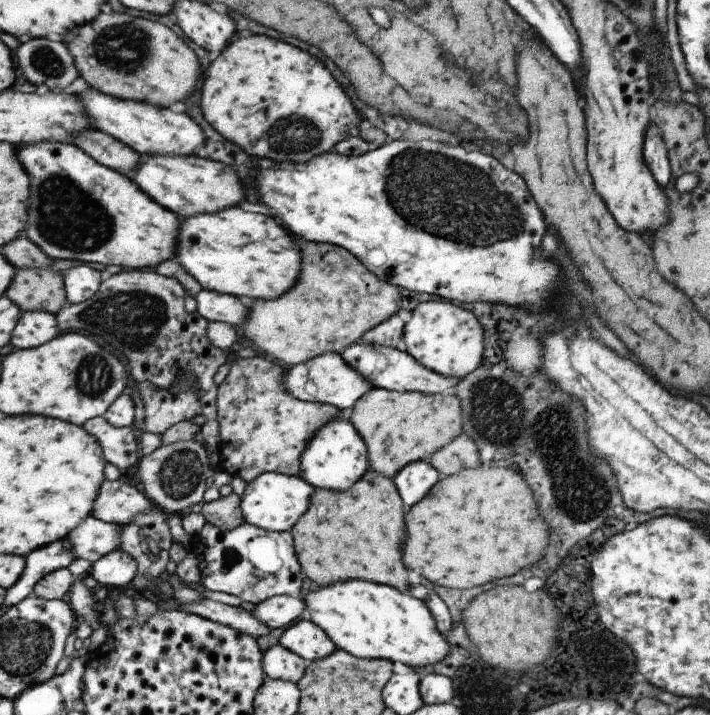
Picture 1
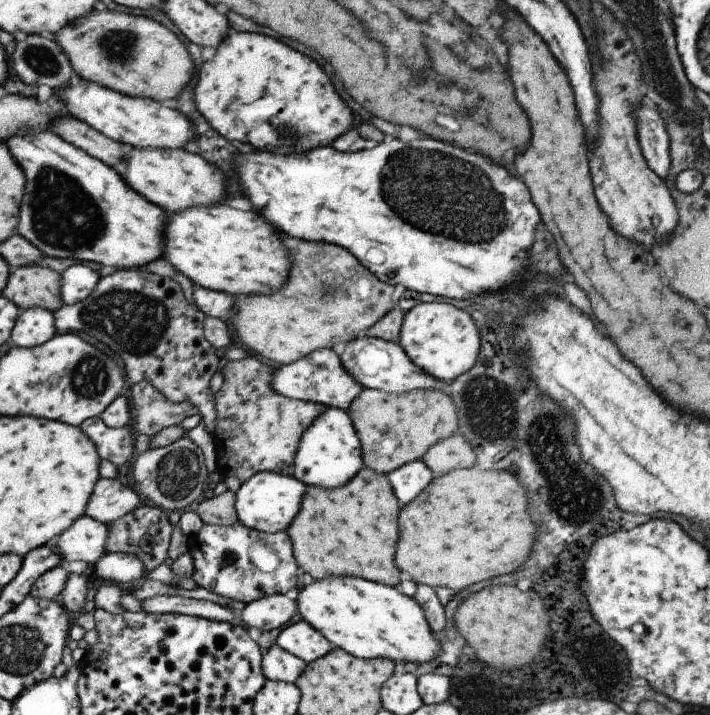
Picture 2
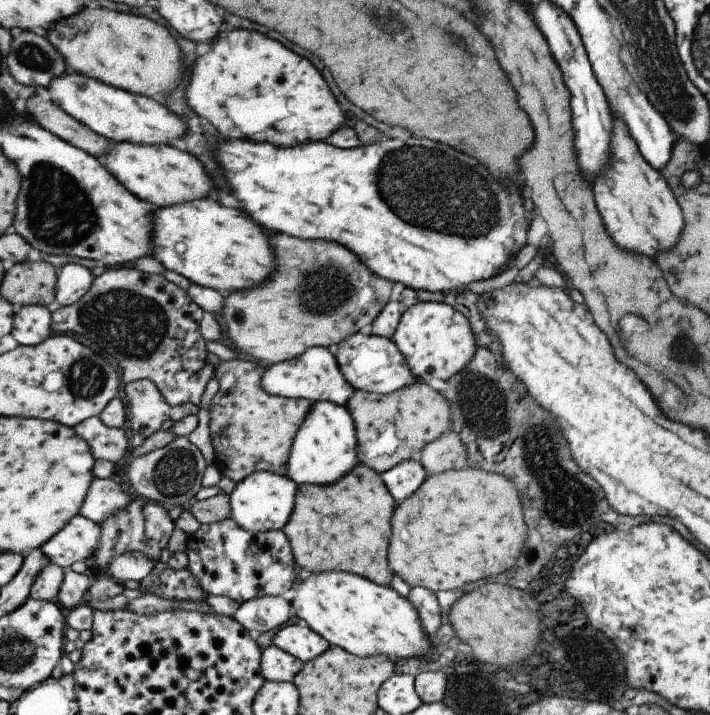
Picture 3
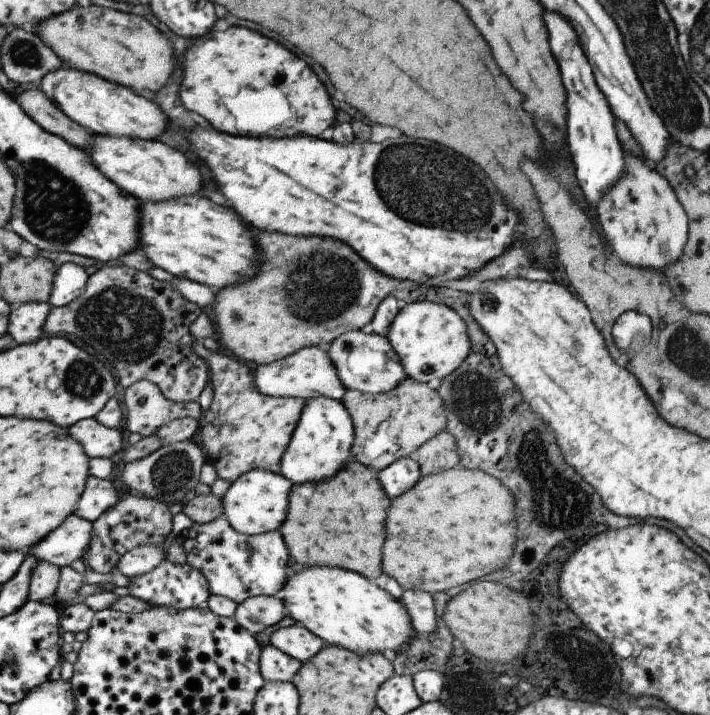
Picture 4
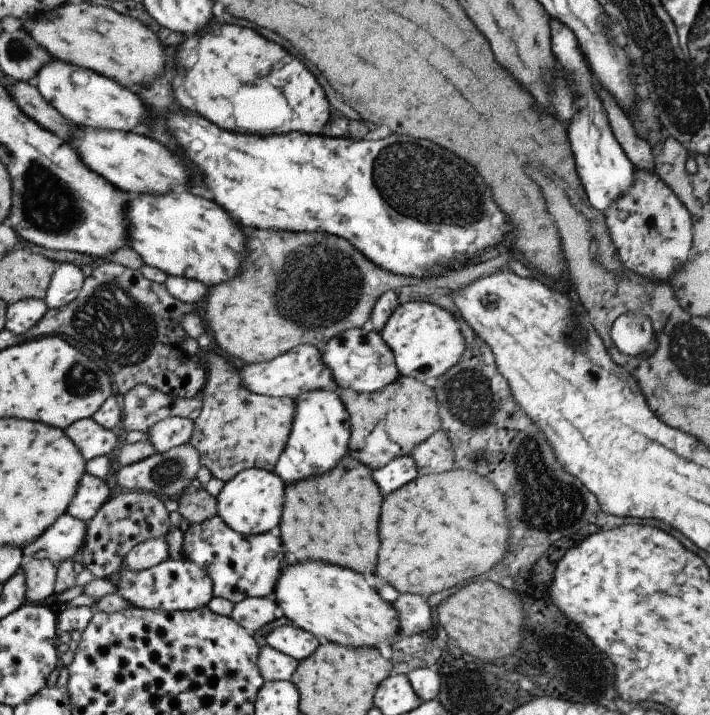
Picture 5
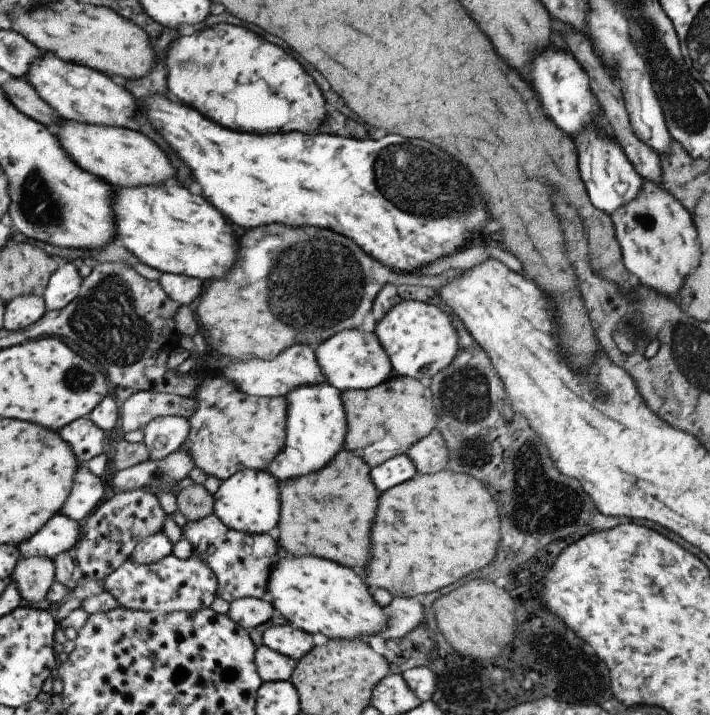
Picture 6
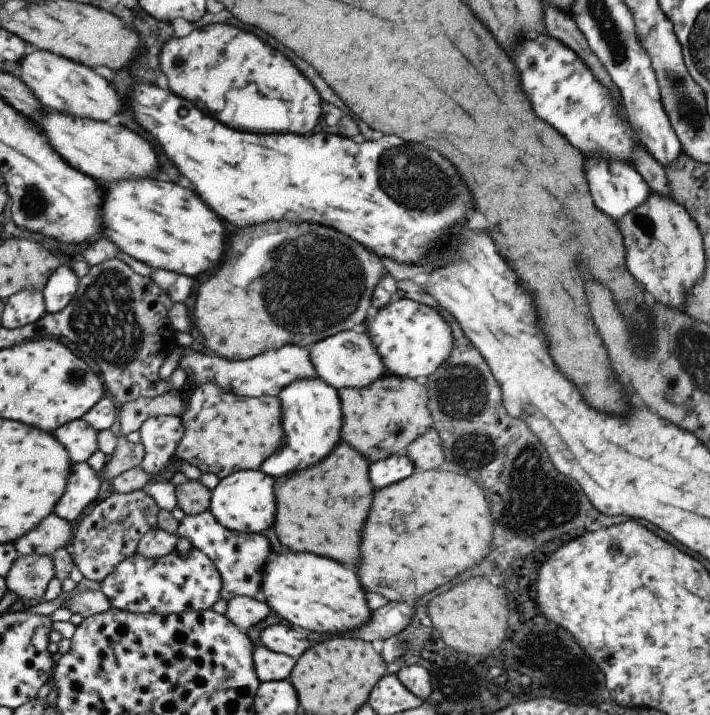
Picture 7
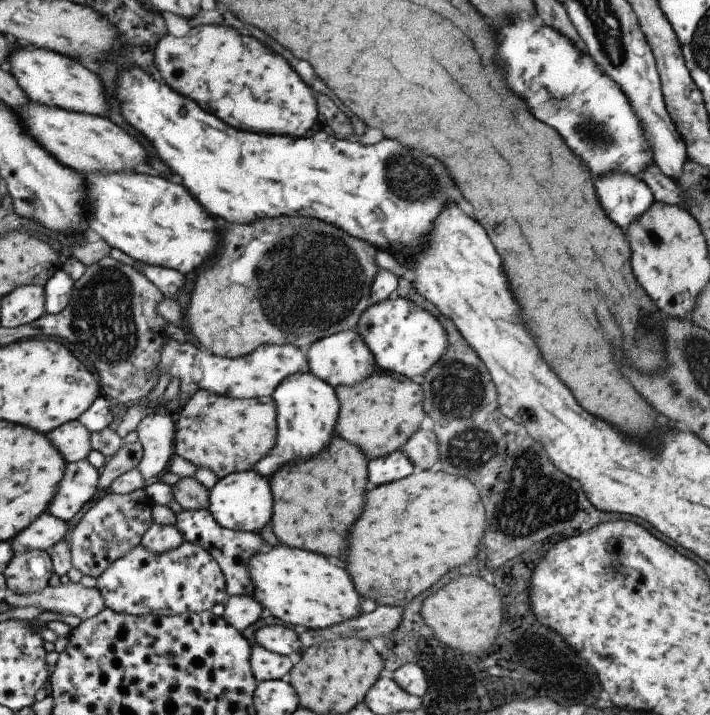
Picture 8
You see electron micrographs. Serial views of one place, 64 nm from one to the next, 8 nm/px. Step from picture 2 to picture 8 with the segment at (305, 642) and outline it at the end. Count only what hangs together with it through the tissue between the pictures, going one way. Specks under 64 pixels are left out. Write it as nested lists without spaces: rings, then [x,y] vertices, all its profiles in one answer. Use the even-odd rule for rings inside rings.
[[[281,624],[263,626],[255,632],[254,637],[255,642],[265,650],[287,655],[290,658],[297,657],[299,648],[301,648],[298,634]]]

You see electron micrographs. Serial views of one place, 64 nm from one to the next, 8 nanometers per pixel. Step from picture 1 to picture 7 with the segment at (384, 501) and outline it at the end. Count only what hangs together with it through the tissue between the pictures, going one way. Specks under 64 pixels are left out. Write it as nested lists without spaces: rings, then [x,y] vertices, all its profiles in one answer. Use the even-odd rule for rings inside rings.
[[[339,442],[329,456],[315,466],[309,466],[309,470],[297,470],[285,474],[285,478],[274,478],[275,520],[272,528],[283,549],[294,553],[313,552],[341,564],[357,562],[359,528],[363,526],[373,492],[367,474],[368,462],[353,447]]]

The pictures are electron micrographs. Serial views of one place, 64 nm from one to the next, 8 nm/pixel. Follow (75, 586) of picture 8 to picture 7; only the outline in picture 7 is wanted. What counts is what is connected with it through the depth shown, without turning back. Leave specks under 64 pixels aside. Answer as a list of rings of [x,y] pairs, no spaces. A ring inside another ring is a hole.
[[[100,590],[78,591],[76,594],[71,592],[61,608],[49,614],[49,618],[51,622],[68,621],[71,614],[79,614],[84,619],[87,616],[105,612],[110,607],[109,600],[105,598],[105,595]]]

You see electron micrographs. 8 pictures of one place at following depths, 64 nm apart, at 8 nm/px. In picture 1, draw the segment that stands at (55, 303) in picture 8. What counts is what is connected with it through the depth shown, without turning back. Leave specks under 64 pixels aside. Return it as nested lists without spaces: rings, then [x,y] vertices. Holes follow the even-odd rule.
[[[87,264],[70,268],[62,279],[65,301],[67,304],[78,304],[90,298],[101,282],[100,272]]]

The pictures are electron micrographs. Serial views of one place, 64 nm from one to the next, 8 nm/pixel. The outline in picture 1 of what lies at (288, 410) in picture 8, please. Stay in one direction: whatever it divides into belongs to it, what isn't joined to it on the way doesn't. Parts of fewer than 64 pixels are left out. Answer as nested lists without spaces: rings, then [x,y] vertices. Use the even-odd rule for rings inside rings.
[[[333,417],[313,432],[300,455],[297,477],[313,488],[348,490],[368,469],[366,447],[346,417]]]

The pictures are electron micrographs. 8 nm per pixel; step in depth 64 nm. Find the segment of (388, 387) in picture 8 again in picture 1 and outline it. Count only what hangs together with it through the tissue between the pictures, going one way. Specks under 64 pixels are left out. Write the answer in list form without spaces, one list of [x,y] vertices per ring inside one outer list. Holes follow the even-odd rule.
[[[371,387],[353,404],[346,418],[366,447],[368,469],[391,480],[401,468],[414,461],[427,460],[433,452],[440,450],[445,444],[462,433],[460,403],[454,395],[431,395],[416,391],[399,393]]]

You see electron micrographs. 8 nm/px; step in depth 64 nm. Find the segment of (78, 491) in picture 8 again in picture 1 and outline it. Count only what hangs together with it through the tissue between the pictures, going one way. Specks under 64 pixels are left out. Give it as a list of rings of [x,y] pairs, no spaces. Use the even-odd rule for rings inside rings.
[[[105,479],[97,490],[90,516],[105,523],[123,525],[132,521],[138,513],[147,513],[155,508],[144,494],[125,481]]]

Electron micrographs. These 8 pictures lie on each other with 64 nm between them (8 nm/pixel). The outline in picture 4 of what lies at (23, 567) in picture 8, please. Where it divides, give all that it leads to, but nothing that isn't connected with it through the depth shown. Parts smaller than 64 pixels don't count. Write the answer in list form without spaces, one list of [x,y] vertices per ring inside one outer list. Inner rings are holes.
[[[47,561],[35,562],[29,576],[26,598],[41,603],[49,596],[53,596],[59,582],[59,573],[60,567],[57,565],[49,564]]]

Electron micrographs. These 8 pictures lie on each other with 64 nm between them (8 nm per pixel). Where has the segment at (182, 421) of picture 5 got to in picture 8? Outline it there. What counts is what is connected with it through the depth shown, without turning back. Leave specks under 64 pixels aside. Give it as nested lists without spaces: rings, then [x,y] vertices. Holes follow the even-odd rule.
[[[151,413],[144,416],[135,428],[142,444],[142,457],[136,468],[146,482],[157,479],[165,471],[173,453],[175,423],[167,414]]]

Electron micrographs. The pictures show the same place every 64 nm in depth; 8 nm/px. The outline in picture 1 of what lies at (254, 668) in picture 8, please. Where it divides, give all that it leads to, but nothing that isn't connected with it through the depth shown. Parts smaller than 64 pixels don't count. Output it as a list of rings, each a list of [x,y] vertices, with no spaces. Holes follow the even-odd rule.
[[[275,645],[262,654],[261,667],[264,677],[297,684],[310,664],[280,645]]]

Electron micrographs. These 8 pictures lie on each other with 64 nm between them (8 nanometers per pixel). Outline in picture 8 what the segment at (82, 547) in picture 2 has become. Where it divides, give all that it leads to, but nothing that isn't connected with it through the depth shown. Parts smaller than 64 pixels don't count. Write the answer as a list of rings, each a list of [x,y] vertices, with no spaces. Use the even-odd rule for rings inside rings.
[[[45,512],[37,516],[25,530],[16,534],[9,544],[15,555],[27,550],[48,551],[57,542],[65,540],[70,529],[71,524]]]

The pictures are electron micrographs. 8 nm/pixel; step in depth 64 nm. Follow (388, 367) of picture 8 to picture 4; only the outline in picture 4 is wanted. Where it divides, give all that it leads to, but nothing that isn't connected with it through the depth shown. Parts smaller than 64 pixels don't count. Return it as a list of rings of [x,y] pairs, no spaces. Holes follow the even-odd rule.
[[[415,300],[400,307],[385,337],[407,377],[423,384],[432,378],[445,378],[452,370],[457,370],[471,348],[462,318],[452,308],[434,301]]]

